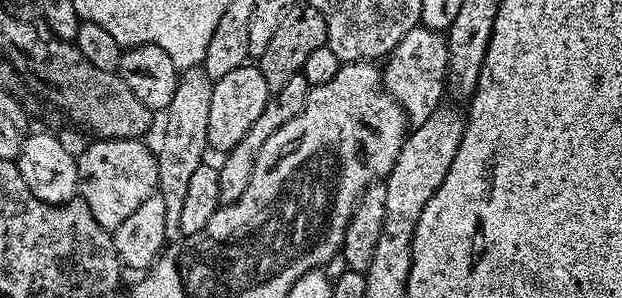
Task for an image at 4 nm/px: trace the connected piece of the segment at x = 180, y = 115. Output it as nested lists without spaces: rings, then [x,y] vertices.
[[[204,69],[180,71],[175,88],[175,96],[171,96],[171,104],[163,111],[165,127],[161,130],[161,143],[155,146],[159,180],[157,193],[163,196],[166,210],[166,239],[175,240],[180,237],[179,216],[183,212],[183,203],[187,197],[187,187],[195,168],[206,161],[205,154],[209,150],[207,140],[207,119],[211,112],[211,92],[214,79],[205,74]]]

